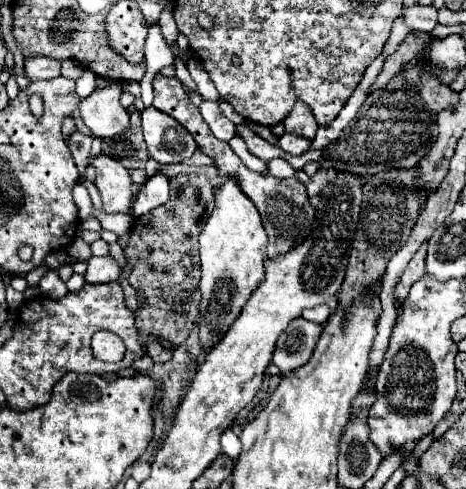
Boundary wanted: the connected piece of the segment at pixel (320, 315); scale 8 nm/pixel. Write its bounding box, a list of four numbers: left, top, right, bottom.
[301,304,329,324]

